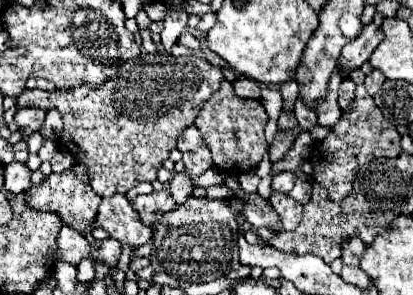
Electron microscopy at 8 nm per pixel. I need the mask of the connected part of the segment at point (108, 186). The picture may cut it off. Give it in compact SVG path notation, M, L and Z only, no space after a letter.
M140 54L140 58L132 58L132 62L124 62L120 66L116 78L110 78L102 86L76 86L68 90L56 90L46 92L40 88L24 90L16 98L16 108L58 108L64 120L64 132L60 136L58 146L68 150L76 162L84 164L90 174L90 186L100 196L112 196L116 192L126 194L130 188L134 188L140 182L154 182L156 172L162 166L162 162L168 158L170 150L176 148L176 138L184 128L194 124L196 114L200 114L200 108L204 102L220 88L220 82L224 80L220 68L212 66L208 60L200 56L188 56L188 58L174 58L174 56L152 56L152 54Z

